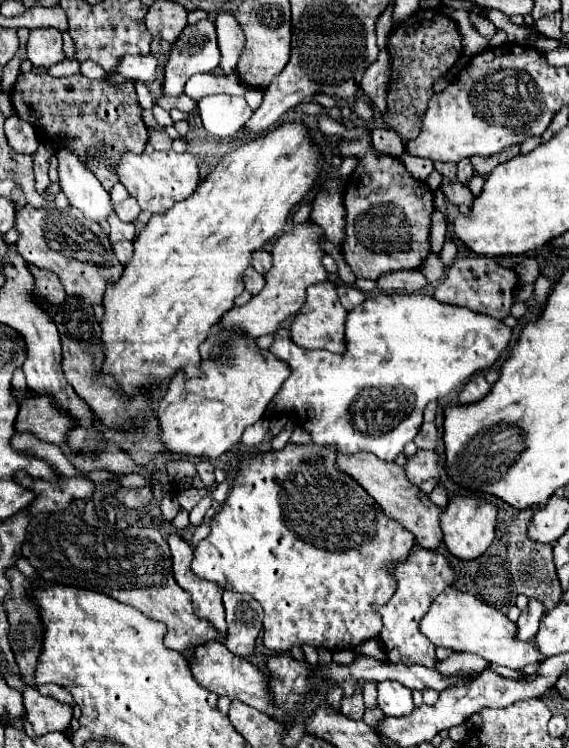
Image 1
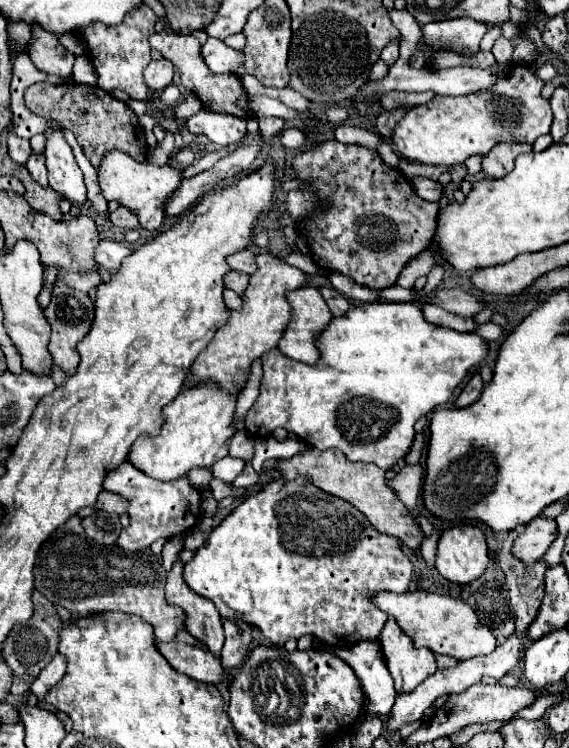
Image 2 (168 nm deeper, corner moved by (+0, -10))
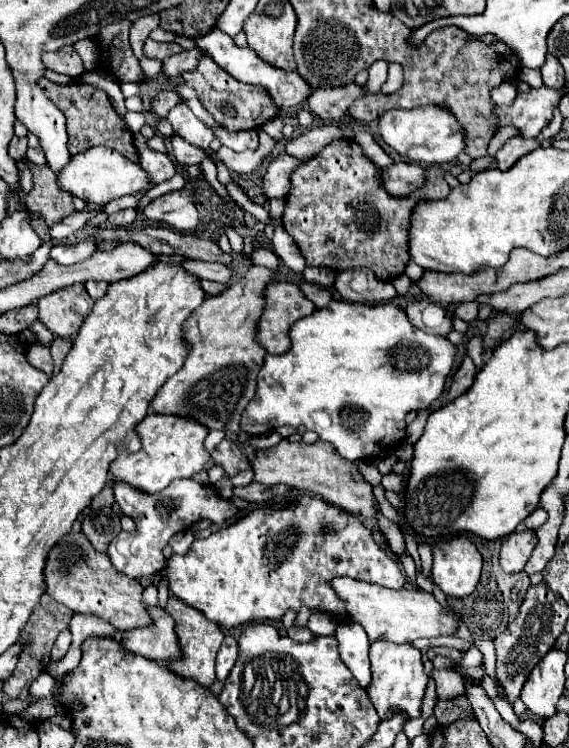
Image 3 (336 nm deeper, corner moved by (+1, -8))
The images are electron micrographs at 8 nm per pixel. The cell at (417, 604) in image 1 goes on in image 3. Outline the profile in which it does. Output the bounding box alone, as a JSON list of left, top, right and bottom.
[366,640,428,720]

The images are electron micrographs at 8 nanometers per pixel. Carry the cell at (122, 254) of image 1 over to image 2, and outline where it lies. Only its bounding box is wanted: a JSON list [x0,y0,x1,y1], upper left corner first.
[95,240,131,274]

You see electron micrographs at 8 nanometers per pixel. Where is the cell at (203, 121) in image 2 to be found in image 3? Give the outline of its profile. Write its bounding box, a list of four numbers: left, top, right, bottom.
[166,104,214,150]

